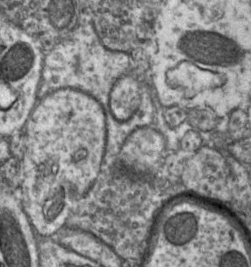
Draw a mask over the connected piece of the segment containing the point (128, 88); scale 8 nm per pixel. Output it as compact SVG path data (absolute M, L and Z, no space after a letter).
M127 74L113 85L109 95L109 107L119 122L128 120L140 104L140 78Z

